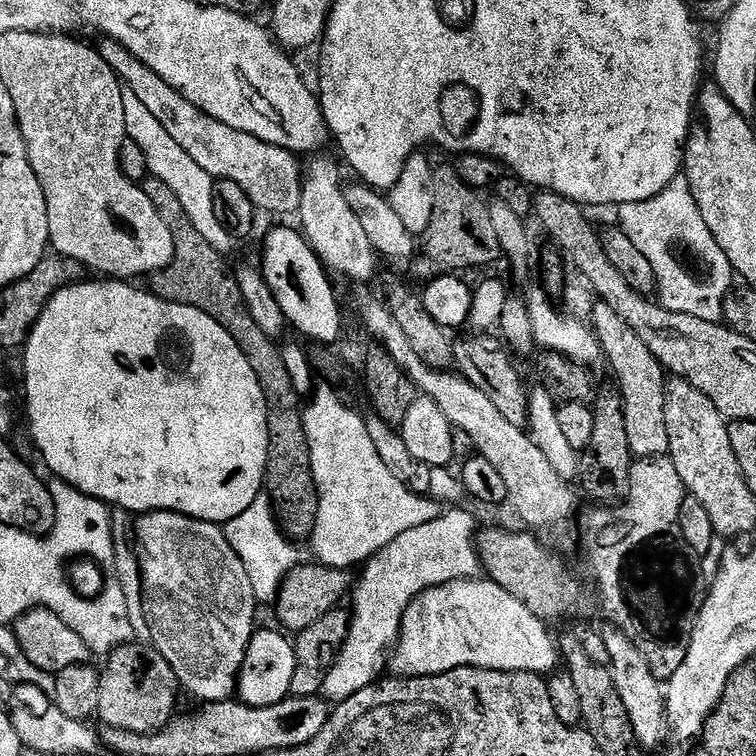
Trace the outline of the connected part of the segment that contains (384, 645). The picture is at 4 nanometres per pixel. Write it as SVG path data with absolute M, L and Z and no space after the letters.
M460 506L449 507L441 511L434 522L426 522L423 526L414 526L414 530L406 530L406 534L398 534L390 546L371 556L363 565L361 572L364 573L360 580L358 576L350 596L352 625L330 674L326 674L323 699L333 705L341 704L385 675L390 653L400 639L402 618L414 598L422 595L427 588L437 588L455 580L471 580L481 575L480 554L476 550L476 520L462 509Z

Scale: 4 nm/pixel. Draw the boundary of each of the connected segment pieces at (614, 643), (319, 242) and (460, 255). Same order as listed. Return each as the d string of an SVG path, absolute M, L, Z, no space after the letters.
M615 626L609 629L604 632L604 641L608 651L610 671L618 694L622 698L622 706L626 706L632 729L640 745L646 750L656 747L659 749L665 743L666 733L670 728L664 710L665 689L661 680L650 670L650 662L646 662L646 658L636 649L632 639Z
M313 155L309 159L312 161L303 165L299 227L325 268L348 280L368 280L376 272L378 253L362 227L358 214L354 214L354 206L350 206L345 185L340 185L341 165L336 165L330 157L324 155Z
M440 156L431 157L434 210L430 213L430 226L422 234L424 257L416 268L423 278L454 274L460 270L458 268L484 268L502 260L498 233L490 222L485 197L480 197L483 195L477 189L466 186L466 182L458 178L458 170L451 159Z

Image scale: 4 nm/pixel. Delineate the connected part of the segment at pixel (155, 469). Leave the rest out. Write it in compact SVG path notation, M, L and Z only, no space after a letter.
M91 278L85 279L79 284L71 284L62 290L58 290L46 302L42 314L34 322L34 326L28 331L28 341L24 343L22 355L24 355L24 412L28 415L28 432L32 435L32 440L36 443L36 448L40 451L40 456L44 459L44 464L53 472L56 480L64 480L70 486L82 490L82 494L98 498L116 510L123 510L128 514L143 514L146 512L180 512L183 516L198 518L202 522L219 524L221 526L229 524L238 514L250 510L250 502L262 494L265 487L264 475L266 474L266 458L268 457L268 419L266 418L266 398L262 394L262 386L258 382L258 374L250 367L250 362L246 362L246 354L230 338L230 334L210 314L202 314L202 310L194 310L194 306L182 306L181 304L171 304L160 299L151 291L143 292L140 288L135 288L135 283L117 280L115 278Z

